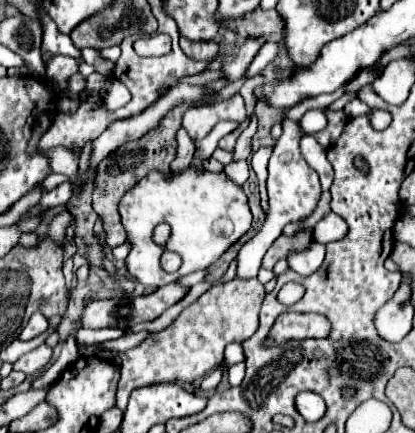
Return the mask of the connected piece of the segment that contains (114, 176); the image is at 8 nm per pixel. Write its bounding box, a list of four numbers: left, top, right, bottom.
[93,90,219,248]

